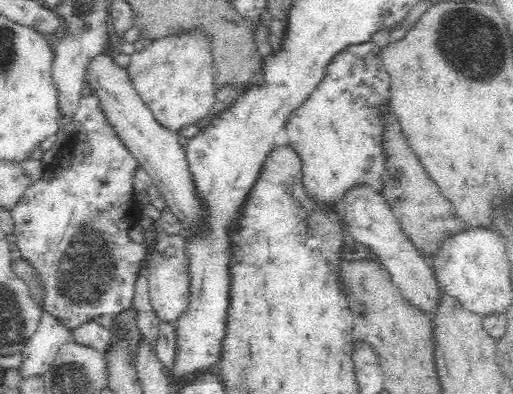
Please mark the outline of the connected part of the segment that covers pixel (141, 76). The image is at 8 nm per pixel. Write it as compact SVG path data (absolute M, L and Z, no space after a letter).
M191 34L172 36L152 41L144 50L130 55L130 63L125 68L130 85L166 133L178 136L182 130L204 118L214 104L216 91L211 58L202 42L203 37Z

